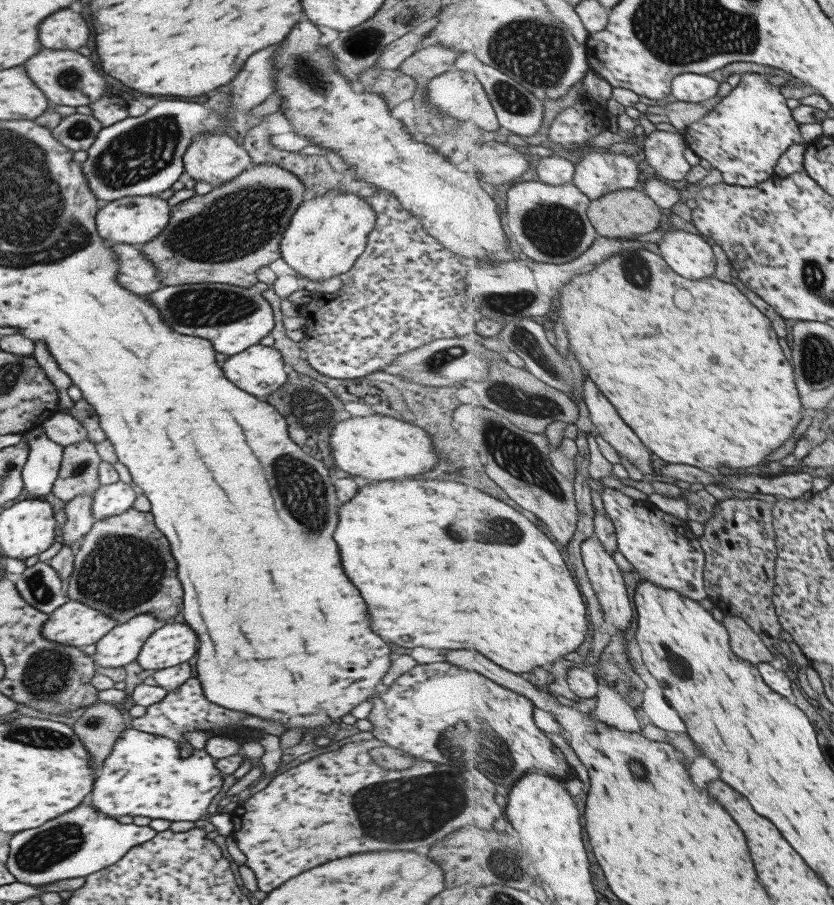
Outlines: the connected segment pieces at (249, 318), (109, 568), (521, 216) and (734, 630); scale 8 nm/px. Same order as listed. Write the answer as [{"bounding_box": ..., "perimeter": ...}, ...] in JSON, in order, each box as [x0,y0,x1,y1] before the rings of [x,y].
[{"bounding_box":[145,282,274,356],"perimeter":[[[185,282],[175,286],[161,286],[145,297],[155,306],[155,310],[161,313],[163,322],[166,322],[171,330],[195,338],[204,338],[211,343],[214,352],[227,356],[233,356],[257,344],[269,334],[274,325],[269,304],[254,287]]]},{"bounding_box":[66,508,181,624],"perimeter":[[[133,508],[105,518],[94,520],[91,528],[79,540],[79,548],[73,555],[71,574],[68,576],[66,596],[69,601],[77,601],[100,610],[116,624],[125,622],[138,614],[157,617],[165,624],[173,618],[181,604],[181,586],[175,578],[176,564],[170,553],[167,539],[154,525],[150,512],[138,512]]]},{"bounding_box":[503,179,599,264],"perimeter":[[[535,179],[523,181],[523,184],[509,188],[506,195],[507,209],[503,214],[508,234],[517,254],[535,260],[537,263],[566,264],[566,262],[575,261],[581,257],[581,254],[587,253],[599,238],[588,214],[591,201],[573,181],[555,186]]]},{"bounding_box":[722,616,773,664],"perimeter":[[[729,616],[722,620],[723,624],[727,624],[727,630],[731,632],[731,642],[735,642],[735,654],[739,654],[741,658],[747,658],[749,662],[759,664],[768,663],[773,660],[773,650],[761,640],[759,634],[755,634],[755,630],[741,618],[737,616]]]}]

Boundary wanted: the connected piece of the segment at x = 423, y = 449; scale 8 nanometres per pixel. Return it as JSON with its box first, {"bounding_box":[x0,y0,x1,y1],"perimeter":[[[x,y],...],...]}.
{"bounding_box":[329,412,439,481],"perimeter":[[[379,412],[338,422],[329,438],[331,454],[339,470],[351,476],[383,481],[429,472],[439,459],[431,444],[425,430],[410,424],[407,419],[401,421]]]}

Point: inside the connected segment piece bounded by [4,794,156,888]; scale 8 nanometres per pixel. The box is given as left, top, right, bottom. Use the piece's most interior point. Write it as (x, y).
(82, 841)

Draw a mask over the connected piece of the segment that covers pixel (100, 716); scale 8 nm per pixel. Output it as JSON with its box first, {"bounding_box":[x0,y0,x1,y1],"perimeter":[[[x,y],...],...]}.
{"bounding_box":[70,703,126,773],"perimeter":[[[95,703],[87,707],[70,728],[87,750],[94,773],[111,752],[119,734],[126,730],[121,712],[109,703]]]}

